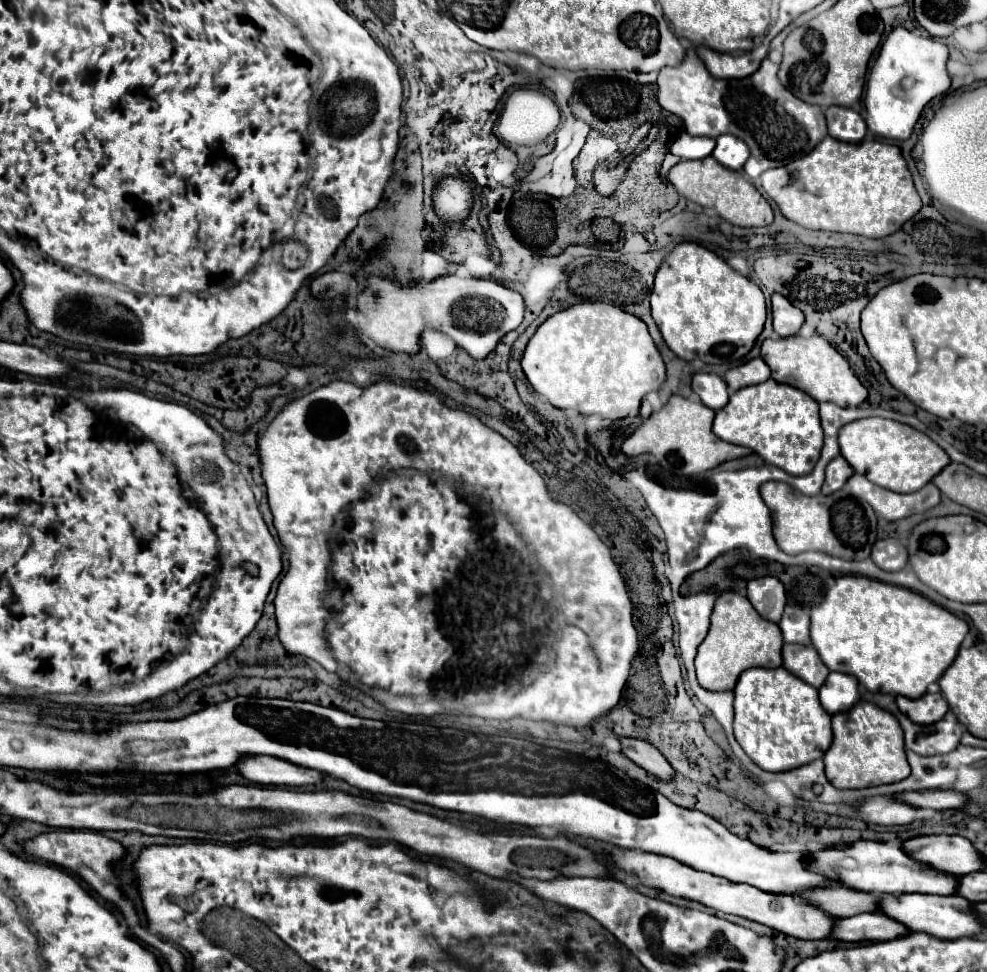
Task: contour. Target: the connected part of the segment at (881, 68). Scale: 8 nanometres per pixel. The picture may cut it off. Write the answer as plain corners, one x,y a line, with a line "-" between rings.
905,27
893,29
875,59
865,91
865,123
869,131
885,139
909,139
927,101
951,87
951,79
945,69
947,57
949,51
943,43
931,37
913,35

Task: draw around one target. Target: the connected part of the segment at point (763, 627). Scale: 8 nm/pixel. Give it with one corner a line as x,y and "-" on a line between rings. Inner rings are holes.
725,591
719,595
707,639
699,645
695,657
697,679
703,687
715,689
733,689
739,675
751,667
779,667
781,665
781,647
783,635
777,623
763,619
745,595

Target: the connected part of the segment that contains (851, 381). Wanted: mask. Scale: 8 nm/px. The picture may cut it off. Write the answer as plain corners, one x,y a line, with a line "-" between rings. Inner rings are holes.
799,335
777,341
767,339
761,345
761,357
775,373
771,375
775,381
787,383
789,387
799,387
819,403
831,401
839,407
855,407
867,399
867,389
861,385
851,365
819,335
813,335
809,339

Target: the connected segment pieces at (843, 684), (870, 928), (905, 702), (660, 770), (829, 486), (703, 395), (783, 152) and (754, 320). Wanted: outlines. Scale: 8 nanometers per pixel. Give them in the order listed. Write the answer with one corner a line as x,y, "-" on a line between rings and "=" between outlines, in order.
829,673
827,683
819,689
819,699
825,711
839,713
851,709
859,701
859,683
847,673
=
863,913
835,919
835,927
829,937
837,941
885,941
903,933
907,933
907,929
887,915
=
925,693
919,699
897,695
897,705
913,723
919,723
919,725
937,723
949,711
949,705
941,693
935,693
935,695
=
621,737
619,743
621,743
621,753
639,767
643,767
645,771
649,771
651,775
657,775
661,779
671,779
675,775
673,767
667,763
663,755
659,755
659,751
651,743
627,737
=
839,455
839,457
835,457
835,459
827,465
827,469
825,469
823,495
831,495
831,493
839,491
851,475
853,475
851,465
849,465
841,455
=
697,373
693,377
693,383
691,383
693,391
699,395
701,403
711,407
711,409
719,409
723,405
727,405
727,383
715,375
715,373
=
689,47
679,65
663,67
659,71
657,101
663,109
683,119
685,131
691,137
717,139
723,133
731,133
743,139
751,149
743,173
749,179
757,179
767,169
783,167
789,161
807,155
827,135
823,109
791,95
791,91
779,83
777,71
779,65
765,59
761,67
743,81
713,79
697,51
=
679,243
663,261
655,273
655,285
651,291
653,319
665,339
665,343
685,361
701,359
705,363
739,363
755,345
763,331
767,305
761,289
735,269
731,269
721,257
697,243

